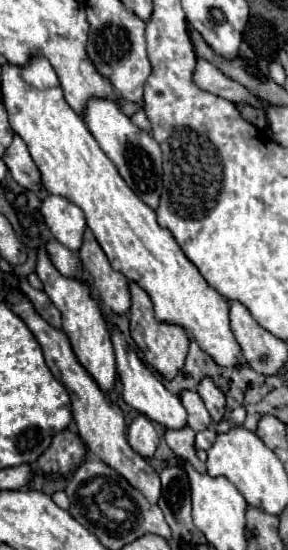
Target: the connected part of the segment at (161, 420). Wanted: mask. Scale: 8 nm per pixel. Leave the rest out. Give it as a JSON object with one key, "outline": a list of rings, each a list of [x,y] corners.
{"outline":[[[117,325],[111,327],[111,341],[113,341],[113,349],[115,349],[117,373],[119,373],[119,379],[123,383],[123,399],[125,399],[125,403],[135,407],[139,413],[143,413],[151,421],[157,421],[163,427],[183,427],[187,423],[185,407],[181,405],[181,401],[171,391],[167,391],[167,387],[155,377],[155,373],[141,361],[141,357],[127,343],[123,331]]]}

